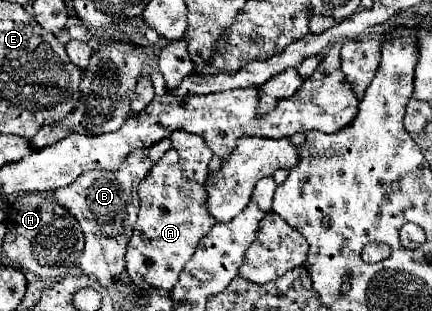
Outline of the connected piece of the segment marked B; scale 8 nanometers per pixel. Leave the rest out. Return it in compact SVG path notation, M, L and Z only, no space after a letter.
M167 136L149 148L129 152L129 156L123 160L119 170L85 172L73 184L57 190L53 196L81 224L81 230L85 234L81 268L87 276L97 278L103 288L117 282L121 278L121 274L125 272L125 248L131 238L131 230L135 226L137 212L139 212L137 186L169 148L171 148L171 140Z

